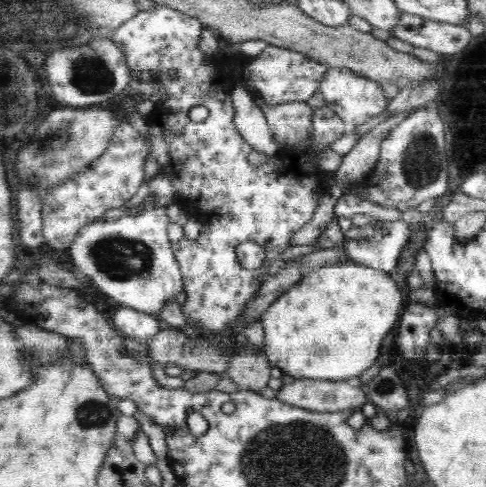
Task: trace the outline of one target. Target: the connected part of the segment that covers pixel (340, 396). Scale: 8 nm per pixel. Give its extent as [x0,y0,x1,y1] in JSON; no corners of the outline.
[273,380,369,412]

